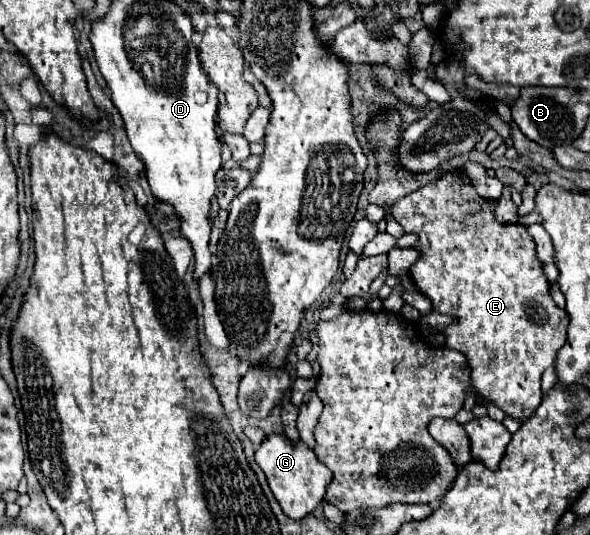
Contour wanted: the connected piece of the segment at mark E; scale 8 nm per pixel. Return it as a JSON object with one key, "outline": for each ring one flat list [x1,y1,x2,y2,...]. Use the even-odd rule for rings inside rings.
{"outline":[[456,168,450,174,442,174,434,182,414,190,406,198,398,198,390,206,392,216,404,226,406,232,418,234,418,242,412,246,420,252,420,258,410,266,408,276,414,286,432,302,432,310,450,314,456,320,442,328,446,348,454,348,466,354,472,368,472,386,476,394,502,408,508,416,518,420,530,418,530,414,542,402,542,372,554,364,558,350,566,342,568,314,560,310,550,296,550,282,544,266,534,254,534,240,522,224,502,224,496,220,496,200,482,198,464,168]]}

